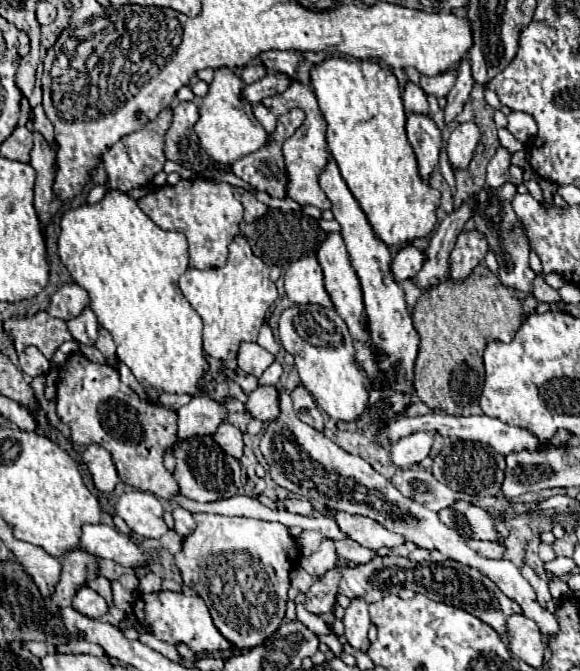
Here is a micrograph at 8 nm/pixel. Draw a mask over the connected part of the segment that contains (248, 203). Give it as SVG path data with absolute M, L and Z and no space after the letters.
M234 188L234 196L236 196L236 198L242 202L242 206L244 206L244 220L246 220L246 222L254 222L254 220L262 218L262 216L266 214L266 210L268 210L266 204L262 204L260 200L256 200L254 194L250 194L250 192L242 190L242 188Z

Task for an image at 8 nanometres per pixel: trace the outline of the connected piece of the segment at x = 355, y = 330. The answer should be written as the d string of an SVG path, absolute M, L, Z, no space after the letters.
M328 232L326 240L320 242L318 246L318 262L324 270L324 284L326 284L326 290L334 302L334 308L336 312L342 316L342 320L346 322L352 338L354 338L354 346L356 346L356 356L358 356L358 362L362 364L366 376L372 380L376 376L376 354L374 350L370 348L370 342L368 342L368 334L366 334L366 312L364 312L364 304L362 304L362 290L360 290L360 282L358 282L358 276L350 264L350 258L348 258L348 252L346 252L346 244L344 244L344 238L340 232Z

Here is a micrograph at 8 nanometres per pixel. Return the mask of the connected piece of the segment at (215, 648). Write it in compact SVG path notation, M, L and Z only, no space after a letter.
M172 590L140 594L134 602L134 614L138 622L146 626L156 638L170 644L184 642L194 652L220 652L232 648L232 644L212 624L208 606L202 602L202 598L198 598L198 594L184 594Z

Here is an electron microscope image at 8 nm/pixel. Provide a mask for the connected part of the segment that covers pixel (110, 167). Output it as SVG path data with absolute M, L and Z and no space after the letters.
M172 106L164 108L158 118L150 120L144 124L144 128L140 128L134 134L128 134L124 138L120 138L114 146L110 146L104 154L102 154L102 162L104 168L108 172L108 186L122 190L122 192L130 192L134 188L146 186L152 182L152 178L162 172L166 156L164 156L164 138L166 138L166 130L170 128L172 122Z

